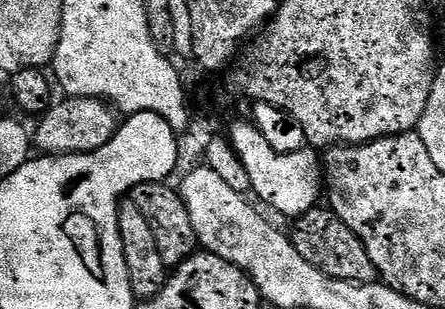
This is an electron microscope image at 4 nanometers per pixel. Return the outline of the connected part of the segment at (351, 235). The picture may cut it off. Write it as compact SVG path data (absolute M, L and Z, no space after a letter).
M316 206L292 221L291 239L295 250L323 274L336 280L350 280L356 284L371 284L378 279L375 262L367 258L367 250L357 235L332 210Z

